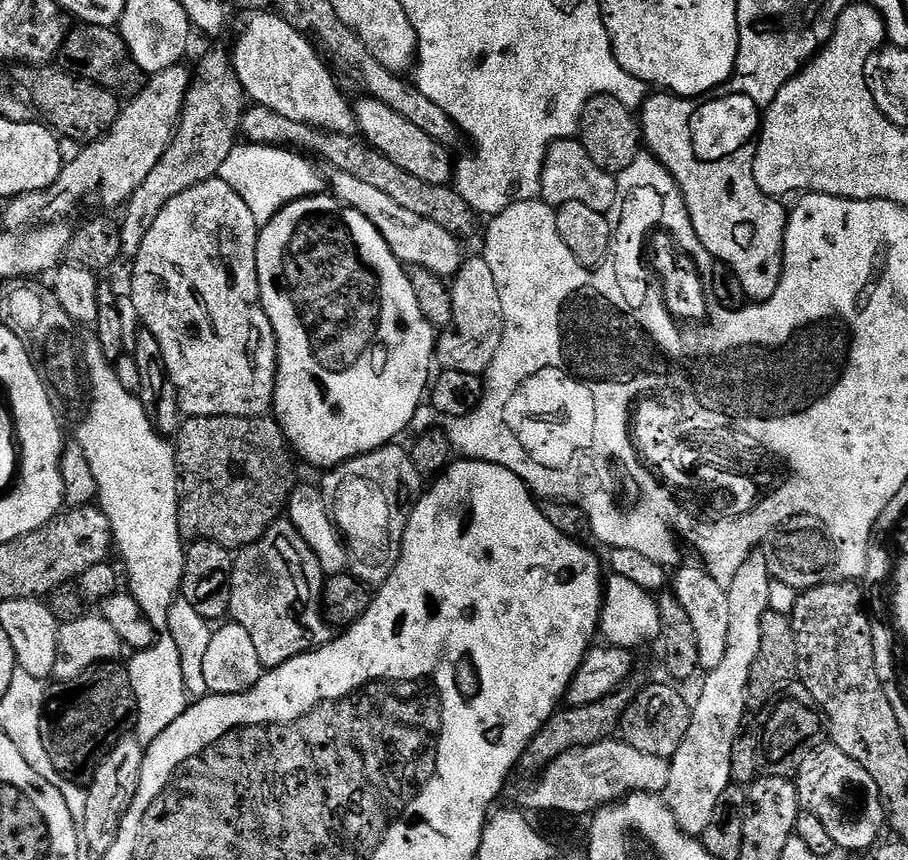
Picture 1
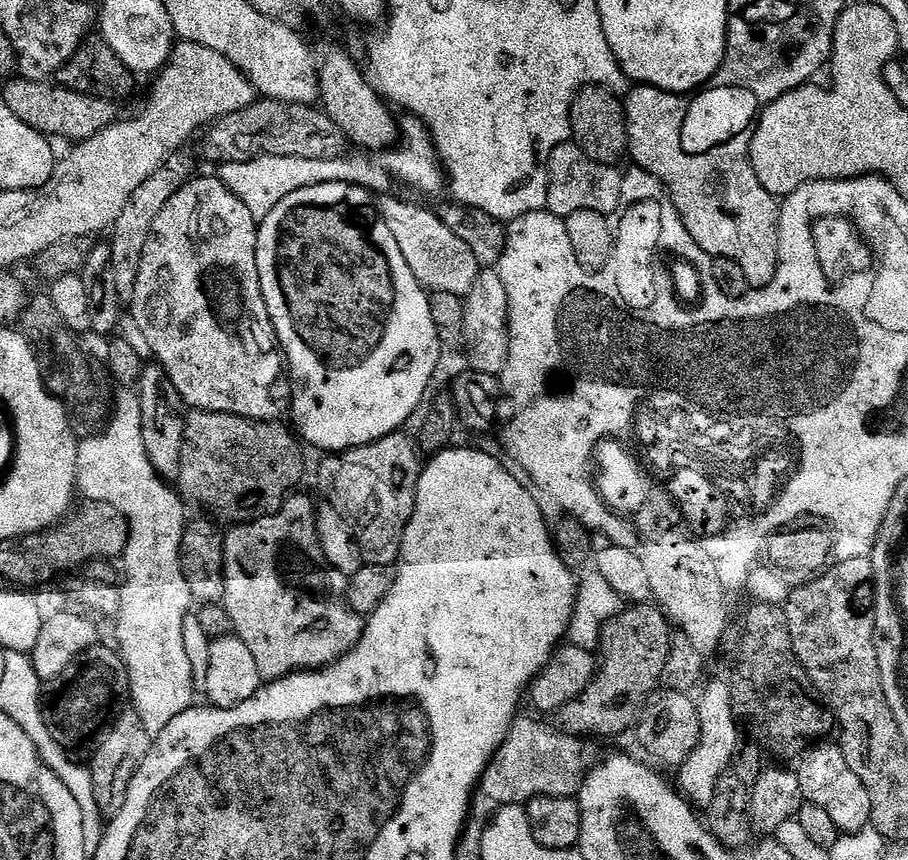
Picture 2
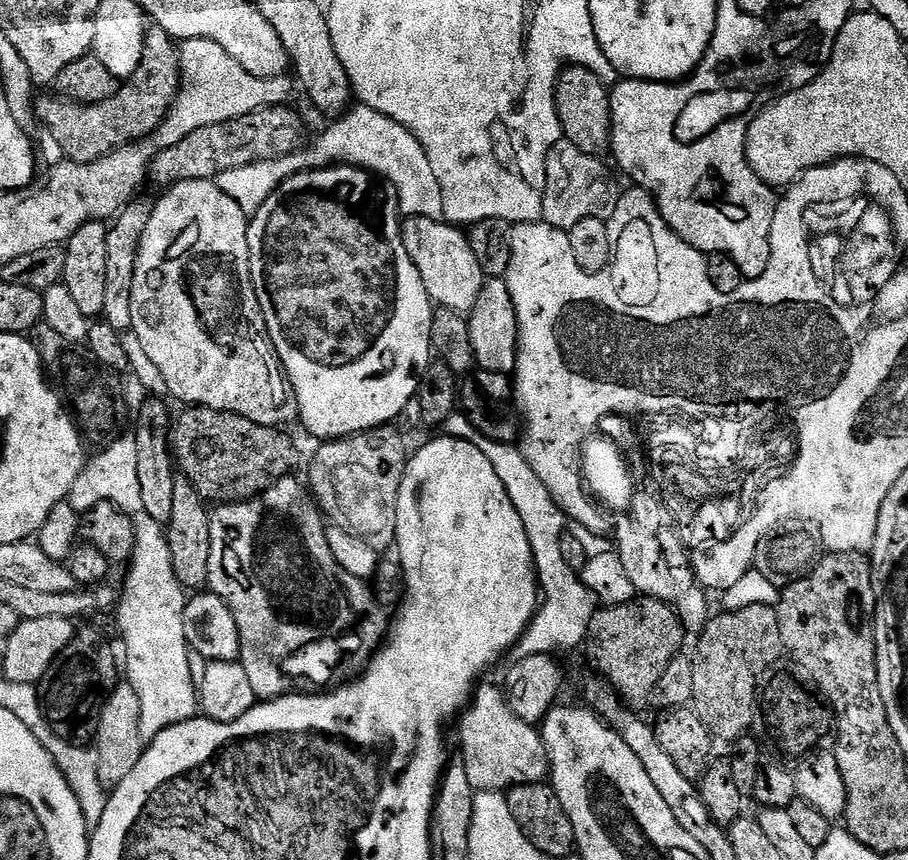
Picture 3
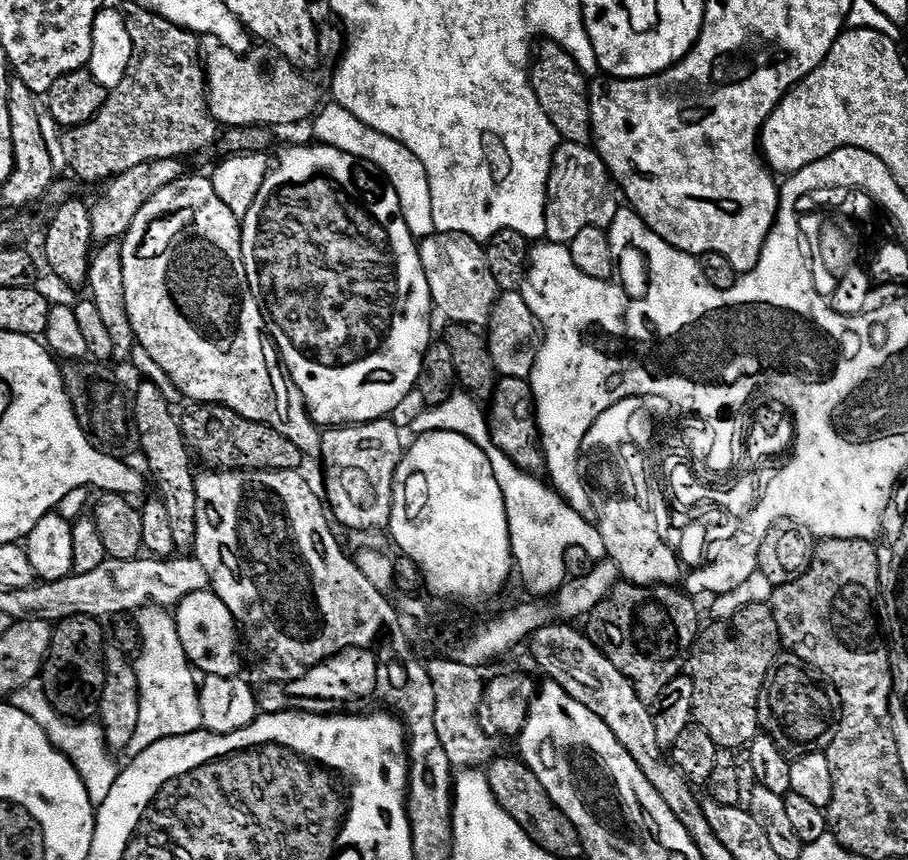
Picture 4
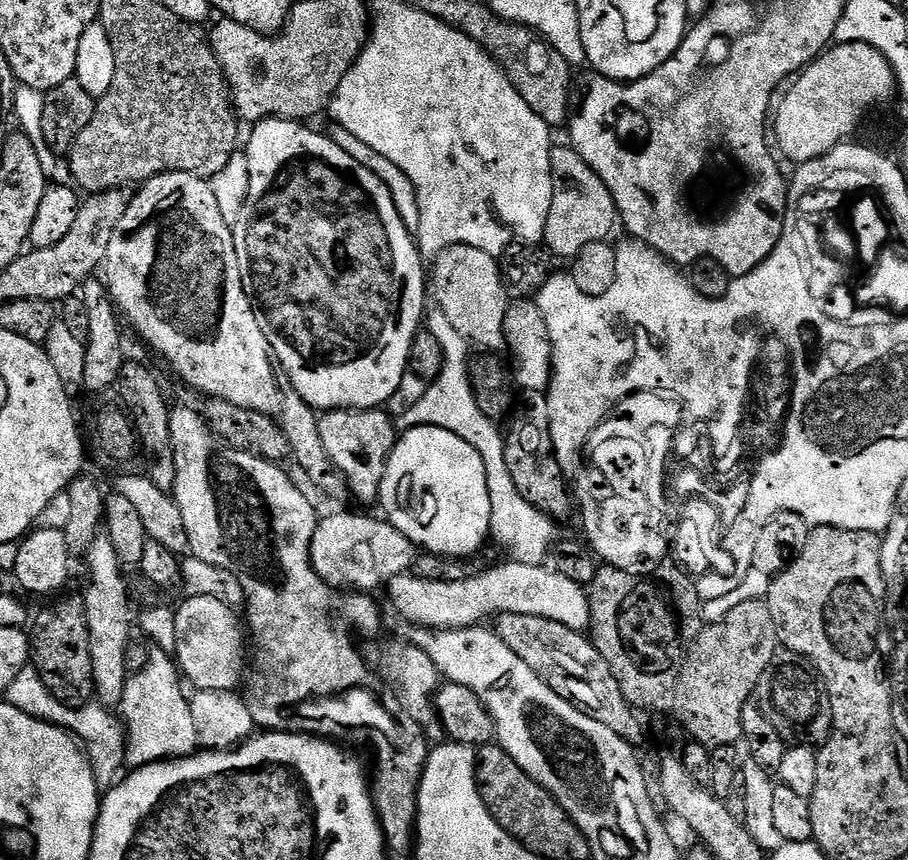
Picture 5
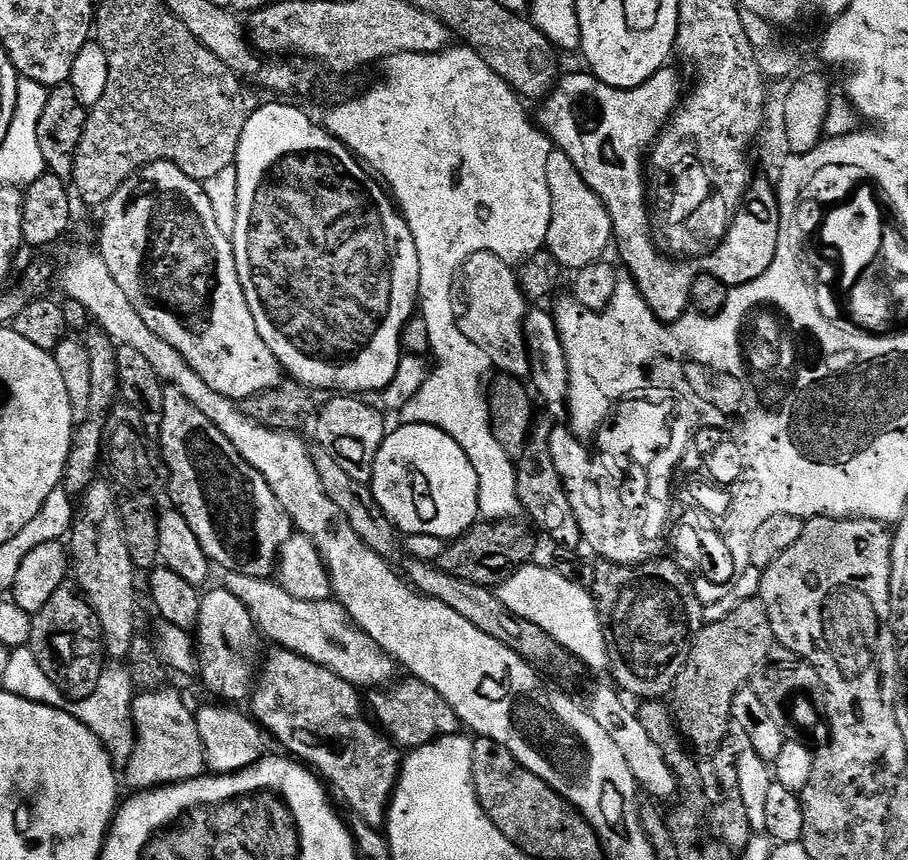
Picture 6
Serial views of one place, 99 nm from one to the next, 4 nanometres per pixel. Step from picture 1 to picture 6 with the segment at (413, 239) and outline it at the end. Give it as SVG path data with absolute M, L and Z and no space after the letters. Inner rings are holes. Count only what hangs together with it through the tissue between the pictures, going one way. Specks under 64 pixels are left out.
M489 252L470 254L462 269L464 309L458 312L462 334L482 350L485 361L505 376L524 378L529 375L528 347L524 341L524 316L530 311L516 281L513 265Z

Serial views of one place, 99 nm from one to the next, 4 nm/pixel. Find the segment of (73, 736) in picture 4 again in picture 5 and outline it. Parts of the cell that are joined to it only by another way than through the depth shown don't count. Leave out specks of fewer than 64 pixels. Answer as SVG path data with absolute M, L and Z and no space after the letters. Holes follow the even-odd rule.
M32 666L24 668L18 674L18 678L14 678L14 682L10 682L10 690L6 700L7 703L13 704L18 710L30 714L35 720L57 724L65 732L71 732L86 749L92 772L96 776L97 788L107 790L117 783L118 777L126 768L124 755L128 749L128 737L121 717L117 713L116 716L112 713L115 711L109 710L99 702L86 704L82 708L66 706L61 700L54 698L54 694L45 686L35 667Z

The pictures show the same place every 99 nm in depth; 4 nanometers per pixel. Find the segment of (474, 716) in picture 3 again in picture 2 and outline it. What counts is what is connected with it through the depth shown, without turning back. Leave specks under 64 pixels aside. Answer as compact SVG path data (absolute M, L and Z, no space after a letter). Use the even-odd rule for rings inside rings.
M523 718L513 720L507 736L484 770L482 788L484 784L485 798L493 800L496 806L524 806L539 796L575 797L582 783L582 768L580 772L580 756L576 753L576 744L578 744L577 737L566 736L563 732L556 731L551 723L539 724L536 720L523 720Z

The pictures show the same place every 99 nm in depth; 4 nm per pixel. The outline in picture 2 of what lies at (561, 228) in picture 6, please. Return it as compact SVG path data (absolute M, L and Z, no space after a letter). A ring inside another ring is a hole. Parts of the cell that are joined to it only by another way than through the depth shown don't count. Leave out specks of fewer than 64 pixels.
M574 142L559 144L552 150L548 159L548 207L547 211L566 218L578 214L578 210L594 210L612 214L620 208L622 182L624 181L619 167L594 162Z

